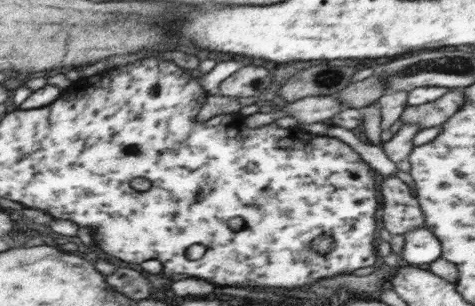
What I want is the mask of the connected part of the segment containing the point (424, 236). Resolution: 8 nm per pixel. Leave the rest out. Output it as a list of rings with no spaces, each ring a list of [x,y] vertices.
[[[426,228],[413,229],[404,233],[401,261],[407,264],[419,265],[433,263],[442,255],[441,242]]]

